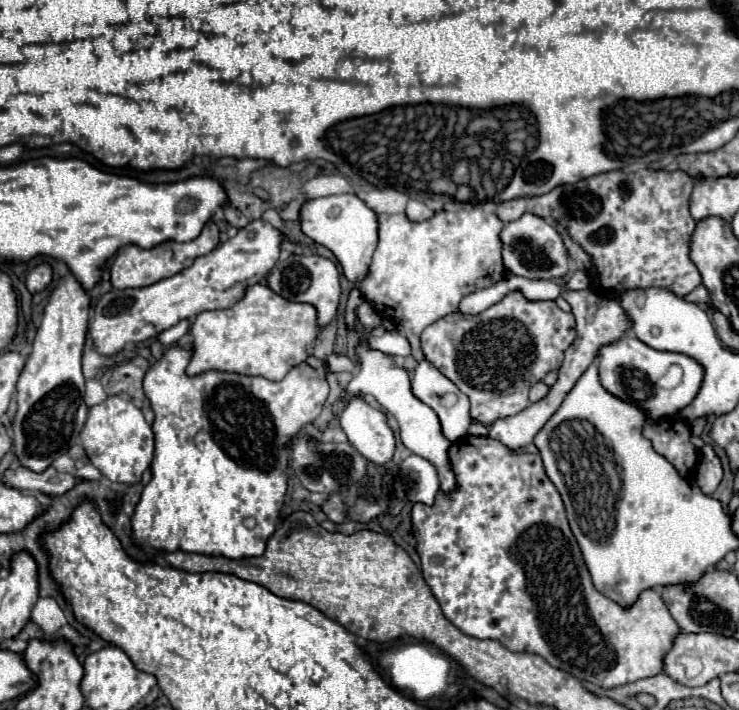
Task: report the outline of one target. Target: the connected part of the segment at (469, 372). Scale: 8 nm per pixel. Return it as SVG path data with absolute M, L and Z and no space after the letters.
M521 291L509 293L499 303L479 315L447 315L421 333L425 359L435 365L449 381L453 381L471 401L471 417L483 425L517 415L529 405L529 389L533 381L541 381L549 371L557 371L563 363L565 349L575 339L575 317L557 307L555 301L529 301Z

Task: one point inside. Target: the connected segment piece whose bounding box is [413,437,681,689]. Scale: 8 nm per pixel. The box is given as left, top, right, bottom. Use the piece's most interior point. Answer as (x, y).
(499, 556)

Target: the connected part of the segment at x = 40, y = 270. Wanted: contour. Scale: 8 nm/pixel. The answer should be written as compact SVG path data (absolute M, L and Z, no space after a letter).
M41 263L37 265L29 275L27 275L27 289L31 293L39 293L43 291L49 283L51 283L51 267L47 263Z

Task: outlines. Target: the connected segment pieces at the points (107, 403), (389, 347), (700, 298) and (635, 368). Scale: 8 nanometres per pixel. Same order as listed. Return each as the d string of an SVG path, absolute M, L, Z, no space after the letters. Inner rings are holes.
M119 395L107 397L103 403L89 409L89 417L81 431L81 445L89 461L109 479L119 483L139 483L143 471L153 459L153 431L147 425L141 409Z
M393 327L391 331L385 331L379 337L369 337L369 345L373 349L379 349L387 355L411 355L411 345L407 341L407 337L401 335L401 331L397 327Z
M697 285L687 297L685 297L687 301L691 301L691 303L703 303L705 307L711 307L711 301L709 301L709 291L703 287L703 285Z
M619 339L613 345L605 345L599 351L599 379L601 385L615 395L617 399L625 403L633 403L641 411L645 411L645 423L651 425L661 417L675 415L683 407L687 407L693 397L699 393L701 381L703 381L703 367L681 353L669 353L669 351L657 351L643 341L629 341L629 339ZM671 365L681 365L685 375L683 381L675 389L663 389L657 385L657 381L667 373Z

